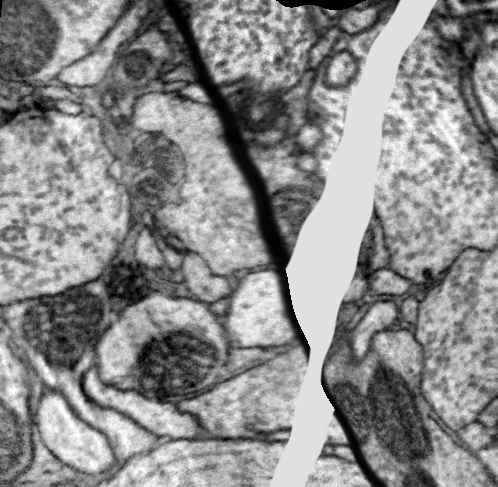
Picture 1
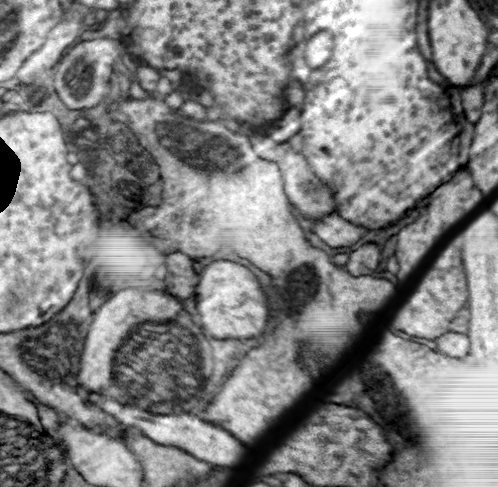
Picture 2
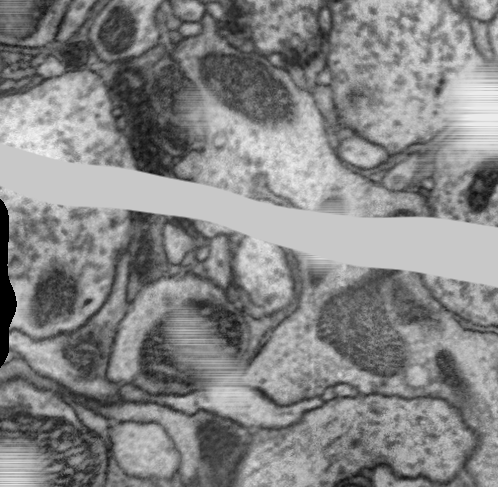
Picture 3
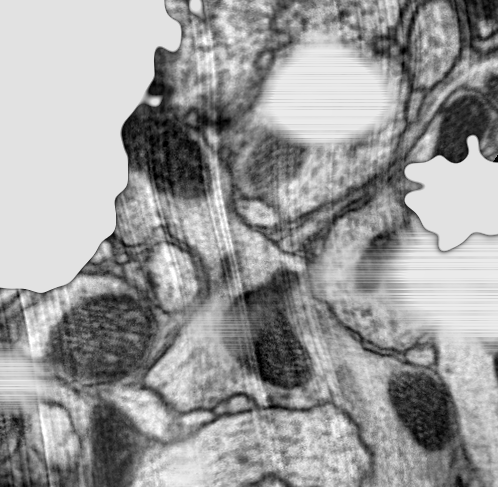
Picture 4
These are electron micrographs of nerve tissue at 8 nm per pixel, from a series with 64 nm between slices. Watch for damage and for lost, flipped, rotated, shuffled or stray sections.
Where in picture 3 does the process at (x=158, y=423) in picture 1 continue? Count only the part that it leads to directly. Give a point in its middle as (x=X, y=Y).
(x=245, y=406)

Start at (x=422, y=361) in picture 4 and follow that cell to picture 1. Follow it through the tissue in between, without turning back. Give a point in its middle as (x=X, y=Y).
(x=477, y=437)

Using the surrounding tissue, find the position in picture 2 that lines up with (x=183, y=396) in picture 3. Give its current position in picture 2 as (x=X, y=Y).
(x=149, y=418)

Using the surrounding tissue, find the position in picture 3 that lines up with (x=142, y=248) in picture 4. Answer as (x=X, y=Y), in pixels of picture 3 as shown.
(x=223, y=239)

